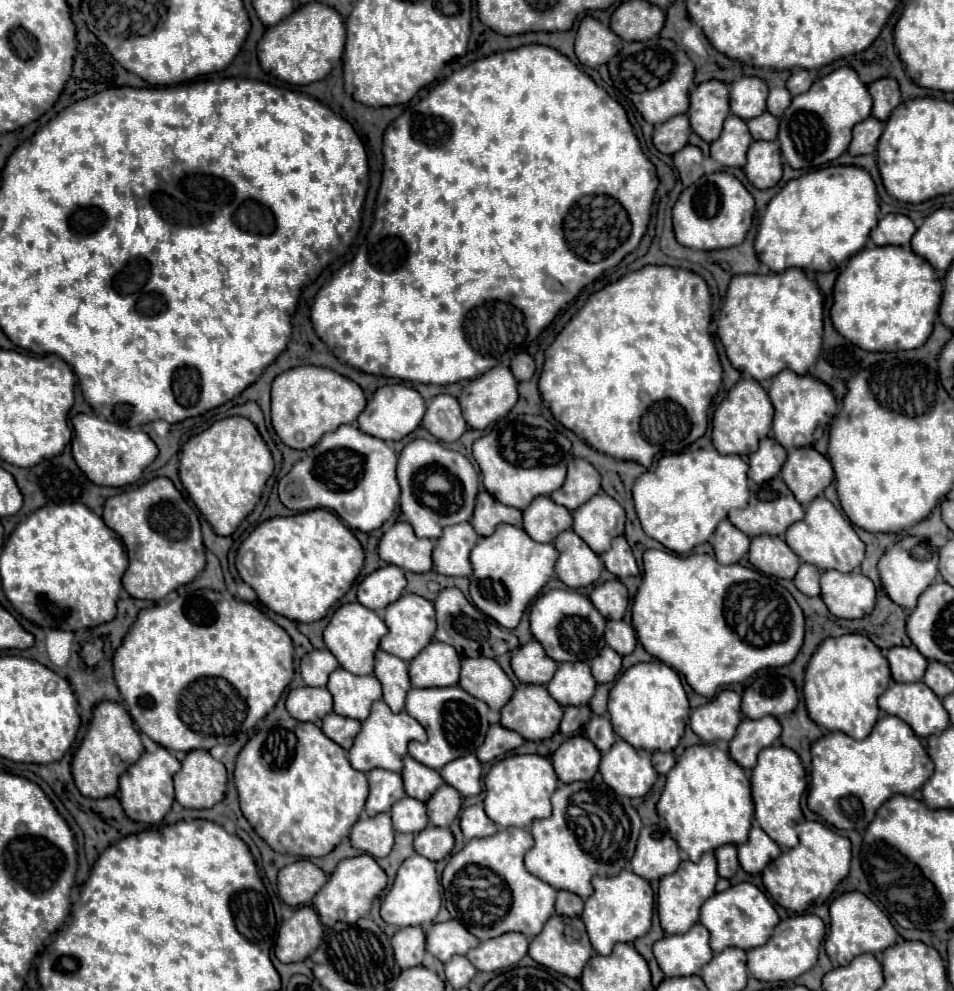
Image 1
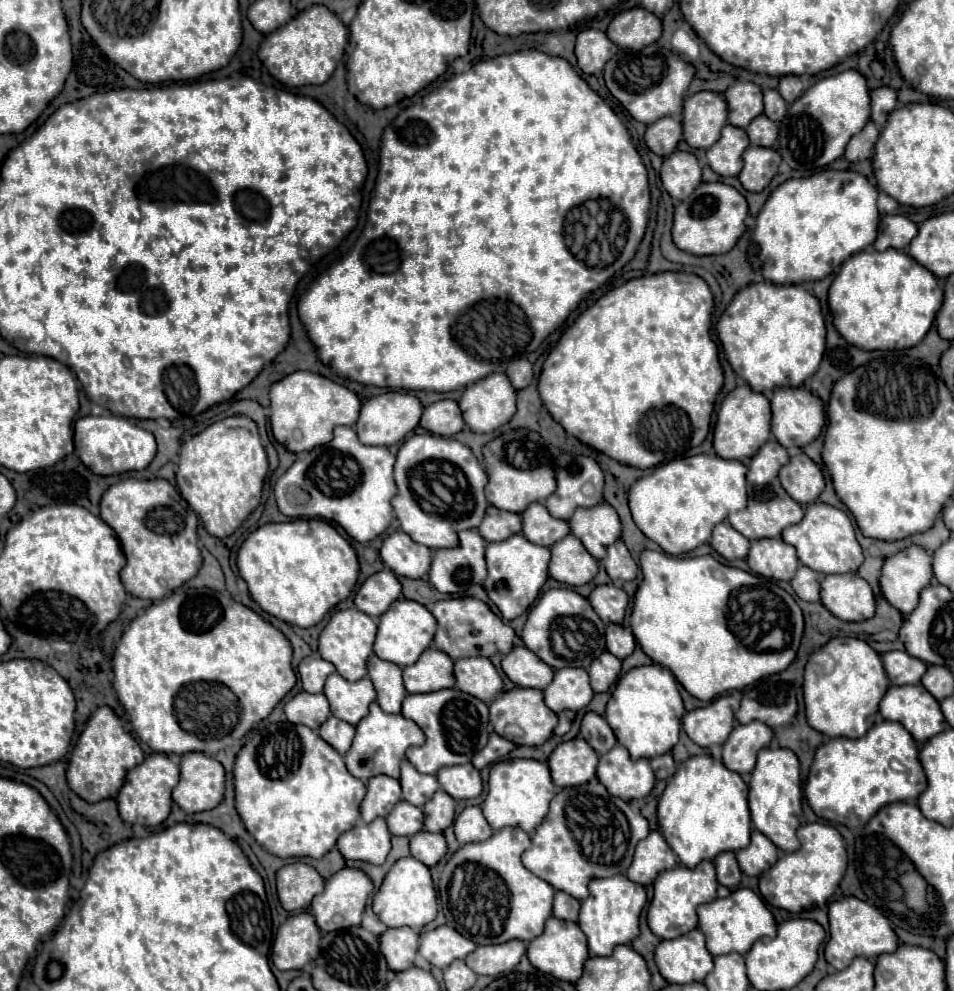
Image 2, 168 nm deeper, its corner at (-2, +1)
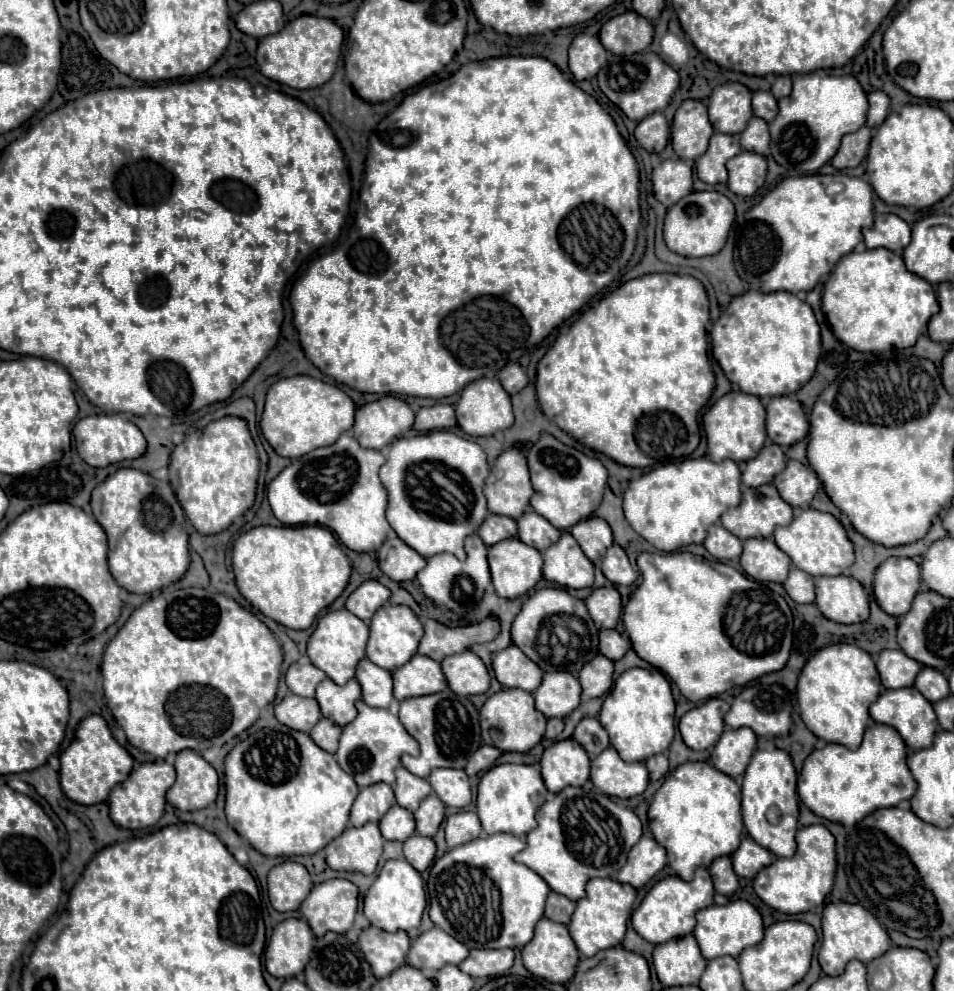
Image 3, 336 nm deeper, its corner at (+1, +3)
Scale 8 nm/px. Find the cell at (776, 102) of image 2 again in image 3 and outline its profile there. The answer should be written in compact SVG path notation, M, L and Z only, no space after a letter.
M754 91L752 93L752 111L756 117L770 123L778 113L778 101L768 91Z

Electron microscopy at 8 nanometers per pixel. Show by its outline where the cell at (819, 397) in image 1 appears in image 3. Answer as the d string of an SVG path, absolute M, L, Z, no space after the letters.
M772 397L766 417L766 431L772 443L790 447L808 435L808 419L800 401L792 397Z

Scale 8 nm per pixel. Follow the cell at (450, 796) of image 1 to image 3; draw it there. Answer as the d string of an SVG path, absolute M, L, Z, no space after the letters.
M432 793L424 801L420 801L418 811L414 813L416 819L416 831L424 837L434 837L442 819L444 819L444 805L438 801L438 797Z

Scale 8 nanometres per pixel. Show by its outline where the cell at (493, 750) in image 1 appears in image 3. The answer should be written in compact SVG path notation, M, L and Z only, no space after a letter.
M482 745L482 747L478 749L478 753L474 753L474 757L470 757L470 761L468 761L468 765L466 765L464 771L466 771L470 777L472 777L472 775L478 775L478 773L490 769L498 757L500 757L498 749L490 749L488 745Z

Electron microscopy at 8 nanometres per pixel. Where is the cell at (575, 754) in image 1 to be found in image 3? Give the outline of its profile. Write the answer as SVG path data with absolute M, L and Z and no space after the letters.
M574 739L556 741L540 759L546 789L560 793L564 787L582 787L590 775L590 759Z

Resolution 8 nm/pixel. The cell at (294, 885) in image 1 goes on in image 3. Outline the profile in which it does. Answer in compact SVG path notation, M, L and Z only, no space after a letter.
M280 863L268 873L268 897L270 905L280 911L296 911L300 903L308 897L312 889L312 879L304 865L300 863Z

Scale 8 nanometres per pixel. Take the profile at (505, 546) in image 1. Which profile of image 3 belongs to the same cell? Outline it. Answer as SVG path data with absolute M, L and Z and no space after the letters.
M506 539L488 549L492 583L500 597L520 597L542 579L542 555L518 539Z

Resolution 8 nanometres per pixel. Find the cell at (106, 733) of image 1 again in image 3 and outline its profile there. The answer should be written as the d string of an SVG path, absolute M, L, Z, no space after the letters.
M88 715L76 729L74 741L60 755L60 787L64 795L80 805L96 805L108 799L114 785L122 783L132 769L134 761L130 753L116 743L106 721L100 715Z

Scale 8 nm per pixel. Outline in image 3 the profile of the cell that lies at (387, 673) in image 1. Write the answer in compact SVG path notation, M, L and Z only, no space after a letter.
M362 659L360 667L356 667L356 681L362 687L362 701L370 707L388 707L394 699L390 671L374 665L370 659Z

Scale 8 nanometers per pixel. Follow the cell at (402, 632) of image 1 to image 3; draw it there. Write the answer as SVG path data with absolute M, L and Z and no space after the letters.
M382 605L370 621L370 639L366 645L366 657L372 663L376 663L378 667L382 667L386 671L394 671L396 667L410 661L410 657L416 653L418 643L422 639L422 633L424 633L424 629L410 607Z

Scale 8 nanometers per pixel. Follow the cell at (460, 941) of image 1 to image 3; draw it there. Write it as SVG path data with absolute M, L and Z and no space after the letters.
M434 927L412 941L408 963L416 969L438 971L444 965L460 965L468 957L468 949L450 937L446 931Z

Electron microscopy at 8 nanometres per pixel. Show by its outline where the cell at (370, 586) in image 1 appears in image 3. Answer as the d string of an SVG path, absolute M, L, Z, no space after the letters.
M364 581L348 599L346 599L346 609L354 613L358 619L364 623L370 623L372 615L382 607L390 597L390 591L380 585L378 581Z

